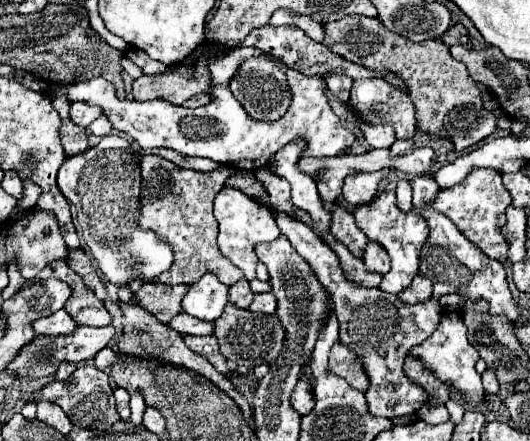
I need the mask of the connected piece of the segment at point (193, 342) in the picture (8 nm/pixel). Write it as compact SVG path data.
M209 334L209 336L183 336L183 338L185 338L185 344L193 352L205 356L215 366L217 372L221 372L221 374L227 374L229 372L227 370L227 360L219 352L219 344L217 344L217 338L213 334Z

